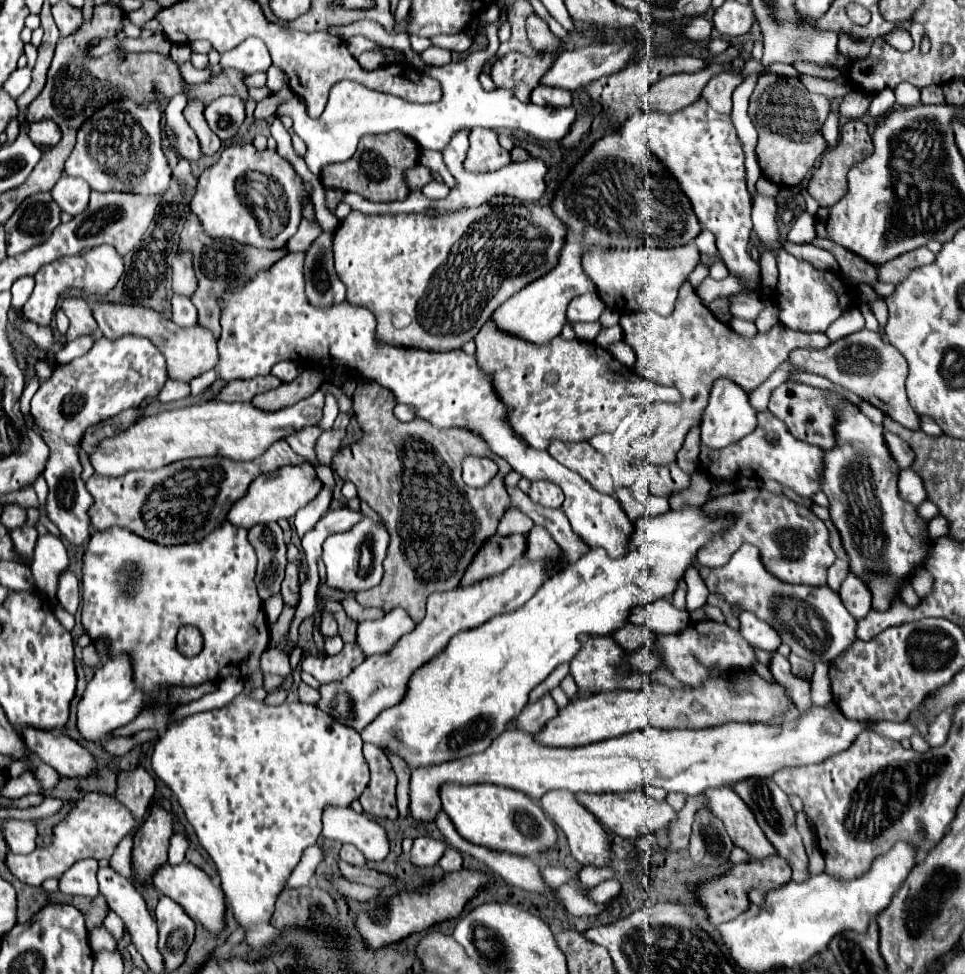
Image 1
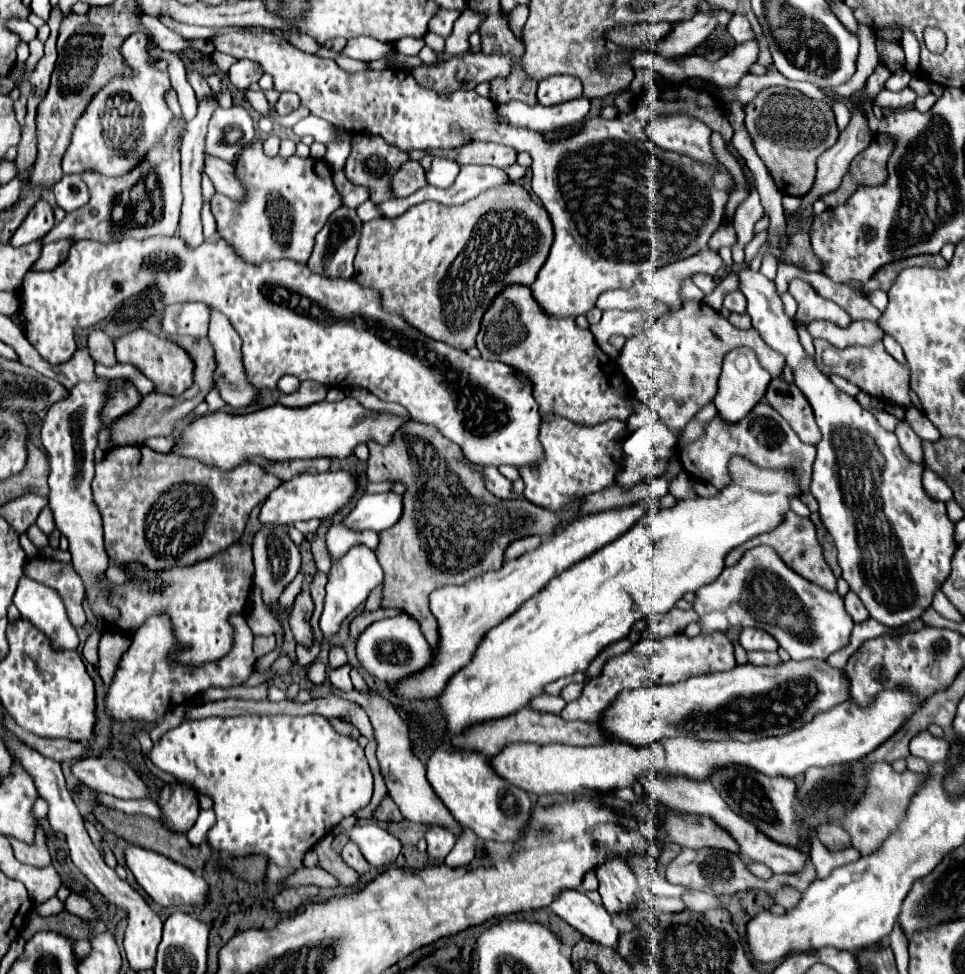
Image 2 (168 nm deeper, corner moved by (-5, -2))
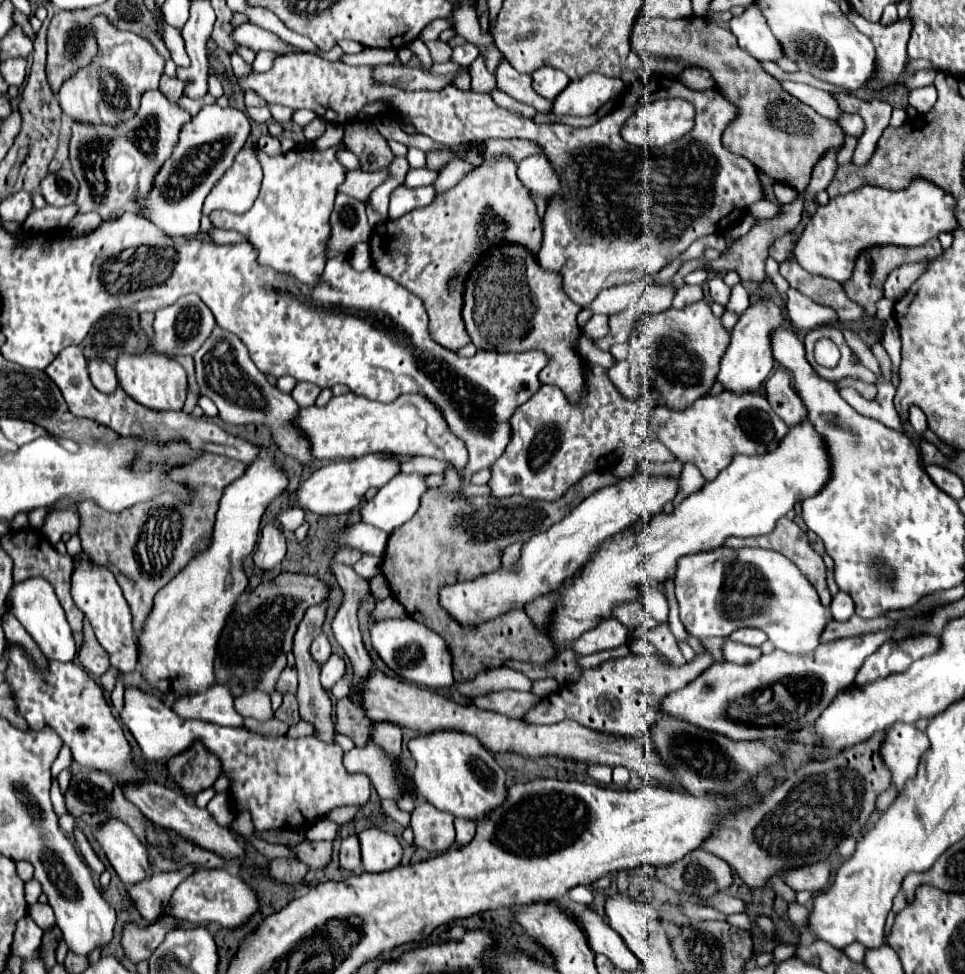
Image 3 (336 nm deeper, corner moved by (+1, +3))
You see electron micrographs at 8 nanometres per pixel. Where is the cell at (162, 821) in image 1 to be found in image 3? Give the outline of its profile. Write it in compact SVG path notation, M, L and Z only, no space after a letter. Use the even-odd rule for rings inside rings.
M197 739L187 751L173 757L167 769L187 795L197 795L217 781L221 775L221 761Z

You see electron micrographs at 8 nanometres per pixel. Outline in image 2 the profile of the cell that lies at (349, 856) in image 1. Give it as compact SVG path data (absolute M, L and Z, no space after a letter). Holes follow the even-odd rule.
M351 842L345 844L341 856L343 856L343 860L345 860L353 870L357 870L359 874L365 874L365 872L369 870L369 862L363 858L363 854L359 852L359 848L357 848L355 844L351 844Z

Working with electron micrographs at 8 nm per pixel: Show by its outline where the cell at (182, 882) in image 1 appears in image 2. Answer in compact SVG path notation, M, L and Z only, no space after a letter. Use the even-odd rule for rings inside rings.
M129 846L125 850L127 856L127 866L133 872L137 884L149 894L149 898L161 906L183 906L183 904L197 904L197 906L207 906L207 894L209 894L209 884L205 882L203 876L197 876L191 872L187 866L177 864L169 860L167 856L161 856L153 850L145 850L141 846Z

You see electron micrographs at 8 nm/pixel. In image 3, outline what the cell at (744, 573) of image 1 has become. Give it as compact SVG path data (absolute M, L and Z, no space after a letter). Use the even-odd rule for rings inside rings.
M717 547L711 551L685 555L677 561L675 571L675 595L679 601L681 623L693 637L729 637L741 627L759 627L767 633L769 641L789 653L815 651L819 645L821 631L825 623L831 621L831 611L825 609L813 589L813 585L803 577L803 573L781 553L769 549L731 549Z

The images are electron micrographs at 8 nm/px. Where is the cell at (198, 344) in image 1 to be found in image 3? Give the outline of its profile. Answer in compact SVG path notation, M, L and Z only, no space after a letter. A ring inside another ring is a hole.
M141 353L141 355L121 355L115 365L117 371L117 381L121 389L139 405L153 409L153 411L181 411L185 403L185 393L187 393L187 375L185 369L163 355L157 353Z

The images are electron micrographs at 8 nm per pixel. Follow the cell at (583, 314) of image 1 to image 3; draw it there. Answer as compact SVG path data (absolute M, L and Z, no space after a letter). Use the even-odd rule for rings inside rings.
M593 315L591 321L583 327L583 331L595 341L609 333L609 317L607 315Z

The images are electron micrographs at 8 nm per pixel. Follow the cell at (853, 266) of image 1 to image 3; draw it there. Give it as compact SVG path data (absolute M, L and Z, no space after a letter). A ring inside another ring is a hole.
M783 235L779 239L775 239L775 243L769 247L769 257L773 257L775 261L785 261L787 257L791 257L791 249L793 249L793 235Z

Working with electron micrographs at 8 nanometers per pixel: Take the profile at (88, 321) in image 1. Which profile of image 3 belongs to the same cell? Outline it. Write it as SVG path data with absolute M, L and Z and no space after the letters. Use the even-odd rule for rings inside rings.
M93 359L89 363L89 377L91 377L91 383L95 385L95 389L99 389L101 393L109 395L117 389L117 375L109 363L101 363L99 359Z

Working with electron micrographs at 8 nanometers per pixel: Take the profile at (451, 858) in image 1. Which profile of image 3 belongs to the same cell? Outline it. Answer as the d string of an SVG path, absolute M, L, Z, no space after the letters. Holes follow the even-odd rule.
M455 819L455 831L457 831L457 843L465 845L473 839L475 835L477 821L475 819Z

